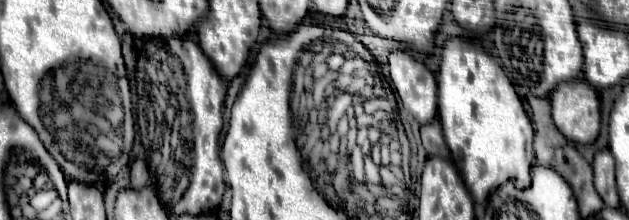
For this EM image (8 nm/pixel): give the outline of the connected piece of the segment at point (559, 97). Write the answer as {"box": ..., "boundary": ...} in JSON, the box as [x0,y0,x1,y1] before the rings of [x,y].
{"box":[550,78,600,144],"boundary":[[[576,78],[574,82],[562,82],[550,96],[552,104],[552,120],[556,128],[564,134],[566,140],[578,144],[592,144],[600,132],[600,100],[598,92],[586,84],[586,80]]]}

